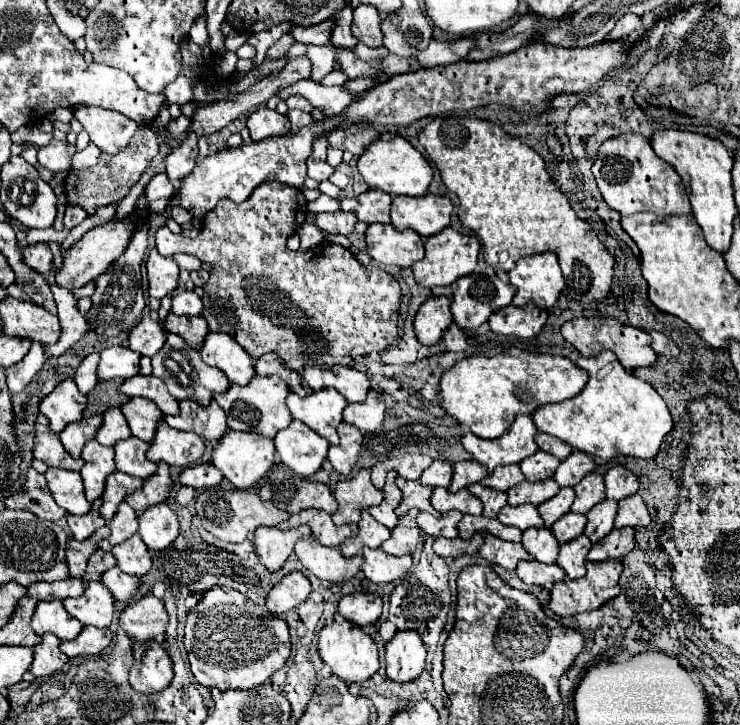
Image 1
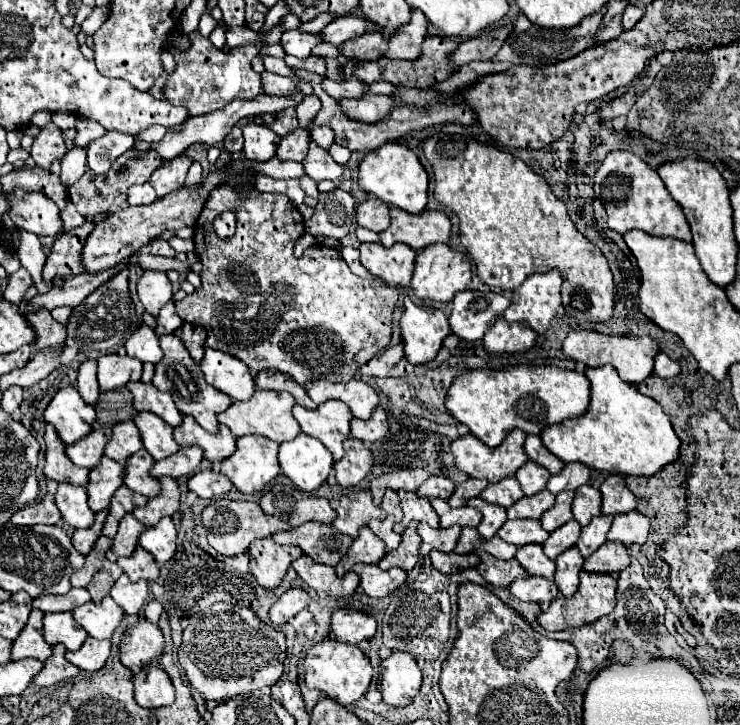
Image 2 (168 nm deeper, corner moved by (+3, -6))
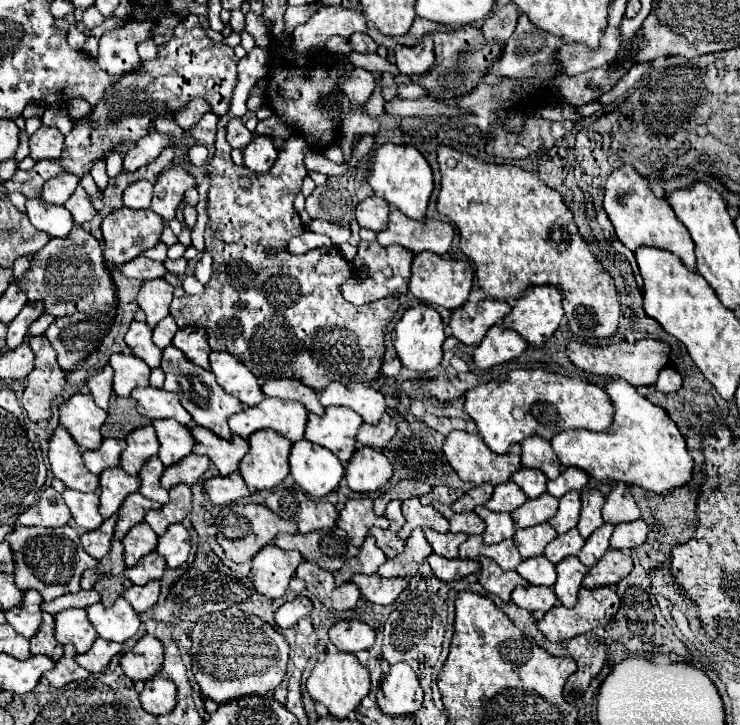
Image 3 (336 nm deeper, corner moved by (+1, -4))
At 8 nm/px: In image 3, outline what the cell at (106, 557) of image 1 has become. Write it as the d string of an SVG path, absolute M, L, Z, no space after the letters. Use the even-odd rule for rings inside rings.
M101 576L93 588L101 594L101 604L113 606L113 602L121 596L123 588L127 586L131 586L131 580L125 576Z

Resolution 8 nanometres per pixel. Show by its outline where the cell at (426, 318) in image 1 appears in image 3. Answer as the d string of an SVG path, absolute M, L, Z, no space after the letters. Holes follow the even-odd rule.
M419 304L415 308L409 308L403 318L395 324L395 350L397 350L397 358L401 360L401 364L409 370L431 370L435 368L441 358L443 358L443 340L445 340L445 332L443 332L445 324L441 314L433 308L433 306L425 306Z

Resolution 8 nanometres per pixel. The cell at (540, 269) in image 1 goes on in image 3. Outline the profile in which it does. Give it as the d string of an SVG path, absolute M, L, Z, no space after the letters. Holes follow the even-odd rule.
M553 284L531 286L515 300L503 324L519 332L531 346L541 346L551 338L563 318L561 290Z

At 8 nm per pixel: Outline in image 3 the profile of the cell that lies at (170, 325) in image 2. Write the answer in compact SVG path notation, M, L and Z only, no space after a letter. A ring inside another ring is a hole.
M169 314L169 316L165 316L165 318L157 324L157 328L153 330L153 342L155 342L159 348L165 348L165 346L171 344L171 340L173 340L173 336L175 336L177 330L179 330L179 326L175 324L173 316Z

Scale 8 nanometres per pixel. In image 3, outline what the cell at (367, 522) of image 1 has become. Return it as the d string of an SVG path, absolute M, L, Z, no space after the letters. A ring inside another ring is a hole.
M367 536L365 542L363 542L363 546L359 548L357 562L349 562L349 564L347 564L347 572L345 572L347 578L343 578L341 582L349 580L349 576L353 576L353 574L357 574L357 572L361 572L361 574L375 574L377 568L379 568L385 560L387 560L387 556L383 554L381 548L377 548L375 538L373 538L373 536Z

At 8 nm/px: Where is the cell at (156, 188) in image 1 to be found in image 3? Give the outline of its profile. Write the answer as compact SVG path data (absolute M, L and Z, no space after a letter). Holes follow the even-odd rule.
M141 180L137 184L131 184L123 192L123 204L127 208L139 210L139 208L149 208L151 206L151 194L153 194L153 184L147 180Z

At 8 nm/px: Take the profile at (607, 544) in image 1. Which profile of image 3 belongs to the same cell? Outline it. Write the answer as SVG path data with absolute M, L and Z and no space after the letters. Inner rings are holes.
M609 548L605 556L589 568L587 576L583 578L585 588L597 588L597 586L615 586L619 580L623 580L633 570L633 560L627 552Z

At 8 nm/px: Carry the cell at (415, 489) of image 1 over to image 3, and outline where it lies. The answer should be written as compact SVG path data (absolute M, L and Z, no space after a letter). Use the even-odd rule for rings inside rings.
M409 498L403 502L403 514L405 514L405 526L397 532L401 540L407 540L411 530L421 526L421 528L433 528L437 532L447 532L449 524L447 520L433 508L433 506L423 506L419 498Z

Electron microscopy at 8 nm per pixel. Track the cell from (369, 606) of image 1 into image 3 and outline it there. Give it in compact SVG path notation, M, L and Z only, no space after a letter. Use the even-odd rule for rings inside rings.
M337 620L329 628L329 640L343 652L359 652L371 648L375 642L375 630L365 622L353 620Z

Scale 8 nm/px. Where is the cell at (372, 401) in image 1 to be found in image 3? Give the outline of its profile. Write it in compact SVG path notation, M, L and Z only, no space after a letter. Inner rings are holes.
M383 414L379 424L375 426L369 426L369 424L363 424L357 432L357 442L361 446L371 446L371 448L377 448L377 450L383 450L387 446L387 442L395 436L397 432L397 424L395 420L389 416L389 414Z

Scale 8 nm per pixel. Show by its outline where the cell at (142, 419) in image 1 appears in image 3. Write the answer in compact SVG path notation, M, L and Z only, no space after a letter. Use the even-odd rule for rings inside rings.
M153 420L151 422L159 440L159 458L165 466L171 466L191 454L193 436L189 436L189 428L177 424L175 420Z

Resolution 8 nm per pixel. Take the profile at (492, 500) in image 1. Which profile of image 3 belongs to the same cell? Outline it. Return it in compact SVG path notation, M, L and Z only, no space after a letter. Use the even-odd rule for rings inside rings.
M477 506L475 512L477 512L477 516L483 518L483 522L487 526L483 532L485 544L497 544L507 538L513 538L515 524L513 524L513 518L509 512L491 512L485 506Z

